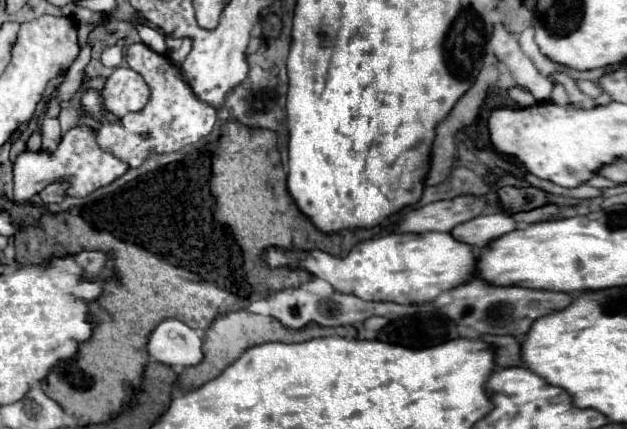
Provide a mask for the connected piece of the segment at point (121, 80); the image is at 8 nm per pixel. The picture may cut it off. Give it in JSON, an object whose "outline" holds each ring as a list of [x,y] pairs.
{"outline":[[[129,67],[115,69],[103,85],[105,105],[109,105],[109,113],[121,117],[129,111],[139,111],[145,107],[149,99],[149,87],[139,73]]]}

